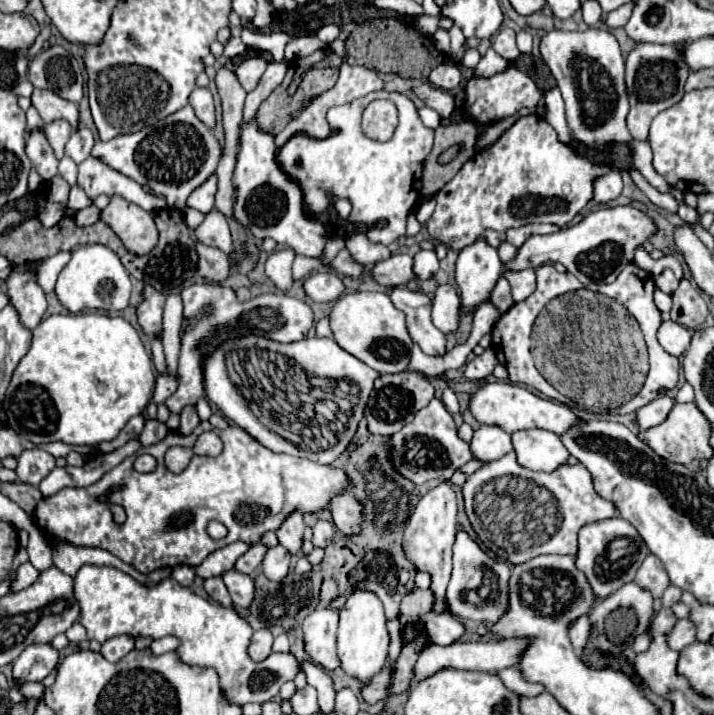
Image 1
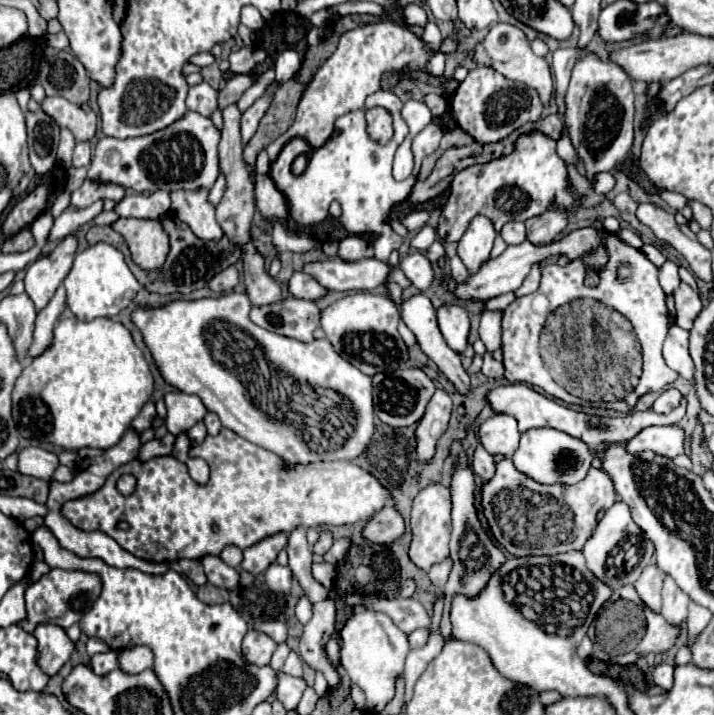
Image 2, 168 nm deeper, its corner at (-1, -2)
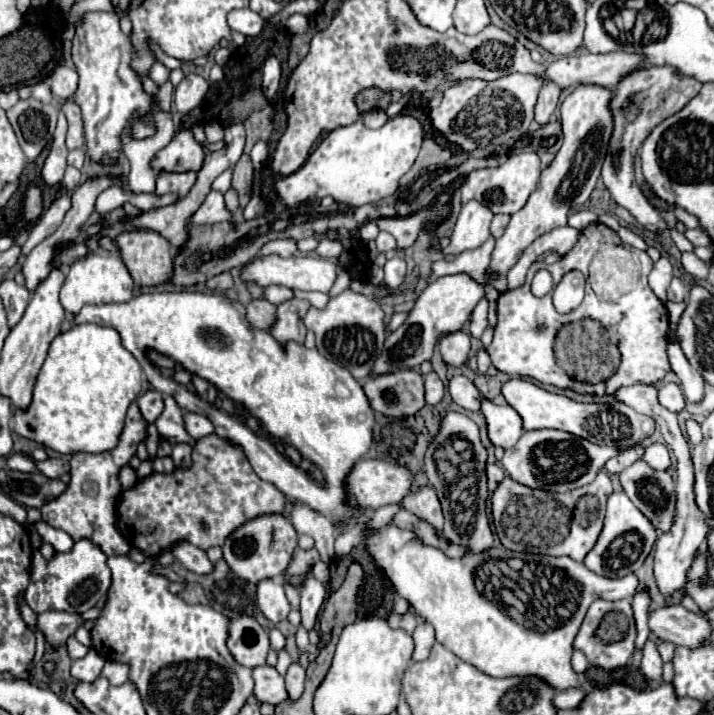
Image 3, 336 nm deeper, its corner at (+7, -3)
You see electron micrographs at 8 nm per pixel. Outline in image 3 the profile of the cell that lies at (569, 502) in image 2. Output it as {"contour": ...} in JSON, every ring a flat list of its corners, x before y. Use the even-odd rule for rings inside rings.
{"contour":[[604,470,596,476,592,484,570,490,566,494,534,490,506,476,504,482,492,494,494,528,500,536,500,542,508,550,530,550,534,554,570,556,582,562,596,544,600,530,604,528,606,500,612,492,612,482]]}

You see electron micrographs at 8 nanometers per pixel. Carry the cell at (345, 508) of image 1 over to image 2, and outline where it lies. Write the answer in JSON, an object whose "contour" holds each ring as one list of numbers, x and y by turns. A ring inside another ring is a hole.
{"contour":[[386,505,384,509,376,511,362,527,362,537,368,543,388,545,388,543,396,541,402,533,404,533,404,521,392,509,392,505]]}

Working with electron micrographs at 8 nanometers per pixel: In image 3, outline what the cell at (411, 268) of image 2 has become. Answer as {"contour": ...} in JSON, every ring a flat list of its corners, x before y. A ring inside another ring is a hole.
{"contour":[[394,256,392,260,388,260,384,264,384,282,390,286,390,288,398,288,404,284,404,278,406,278,406,262,398,256]]}

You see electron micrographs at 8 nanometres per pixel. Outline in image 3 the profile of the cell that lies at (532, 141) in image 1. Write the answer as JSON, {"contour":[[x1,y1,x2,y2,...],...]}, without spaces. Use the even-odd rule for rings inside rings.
{"contour":[[534,152,516,154,496,168,474,170,466,176,466,182,462,184,462,202,466,204,468,200,478,200,486,204,494,214,514,214,526,204,530,192,536,188,540,170,540,158]]}

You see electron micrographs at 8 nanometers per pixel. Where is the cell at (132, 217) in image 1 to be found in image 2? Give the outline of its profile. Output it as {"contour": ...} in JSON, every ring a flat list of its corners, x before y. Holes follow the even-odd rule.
{"contour":[[120,217,120,221,112,223,112,229,126,239,132,259,138,267,152,271,164,263,170,247,168,235,164,233,160,221]]}

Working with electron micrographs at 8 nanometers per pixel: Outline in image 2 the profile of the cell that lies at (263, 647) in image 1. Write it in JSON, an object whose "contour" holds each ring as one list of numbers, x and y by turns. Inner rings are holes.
{"contour":[[248,631,242,641,244,659,254,665,268,665,274,649,276,649,276,643,260,631]]}

